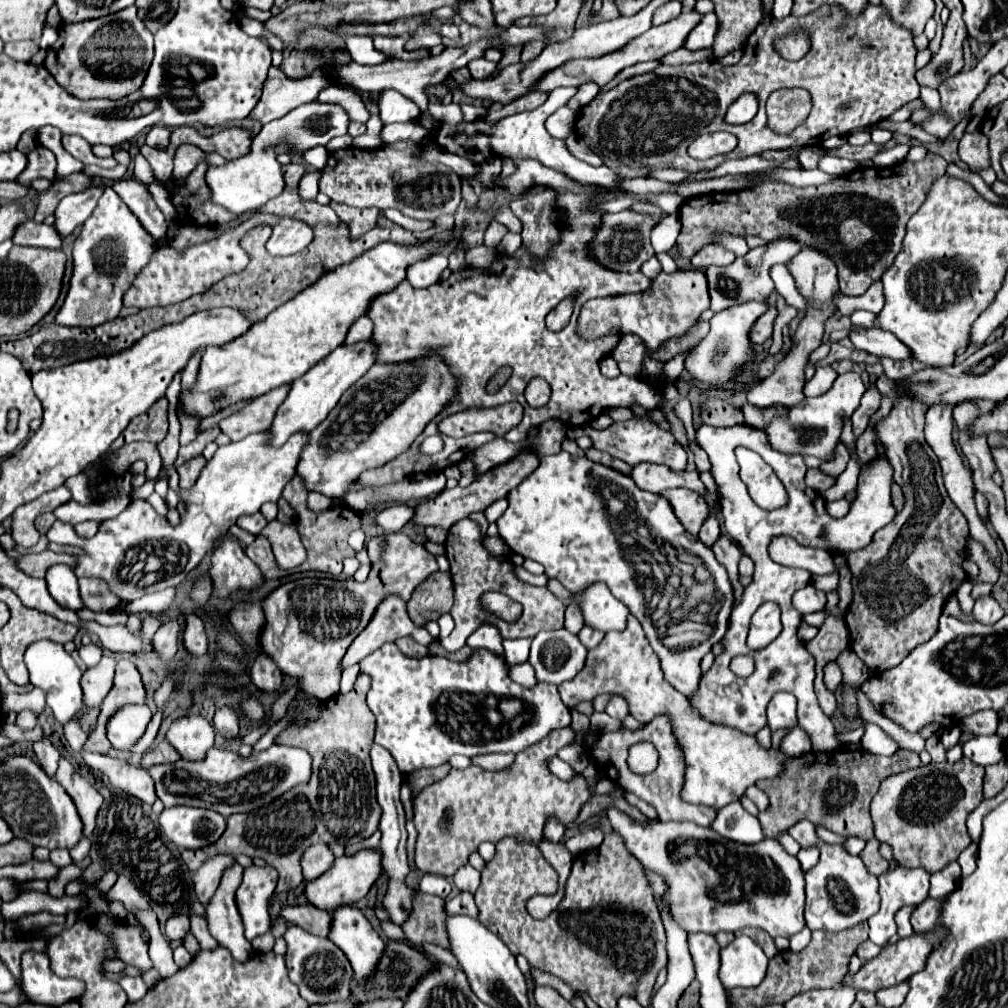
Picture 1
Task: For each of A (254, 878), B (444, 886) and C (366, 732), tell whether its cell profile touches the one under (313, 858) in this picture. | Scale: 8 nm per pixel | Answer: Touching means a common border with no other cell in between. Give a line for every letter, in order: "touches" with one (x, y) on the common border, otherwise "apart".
A: apart
B: apart
C: touches (304, 852)

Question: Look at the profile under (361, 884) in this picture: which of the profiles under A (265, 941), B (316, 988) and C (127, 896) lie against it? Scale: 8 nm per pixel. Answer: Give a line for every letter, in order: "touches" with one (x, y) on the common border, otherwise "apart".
A: apart
B: apart
C: apart

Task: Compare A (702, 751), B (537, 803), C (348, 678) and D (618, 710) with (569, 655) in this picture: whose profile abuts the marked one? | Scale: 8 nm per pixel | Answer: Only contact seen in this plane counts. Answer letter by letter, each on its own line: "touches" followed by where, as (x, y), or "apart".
A: touches (578, 672)
B: apart
C: apart
D: apart

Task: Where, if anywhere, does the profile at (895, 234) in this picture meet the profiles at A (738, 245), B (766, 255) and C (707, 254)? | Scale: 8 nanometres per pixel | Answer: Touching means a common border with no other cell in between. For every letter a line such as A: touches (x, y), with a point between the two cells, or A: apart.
A: touches (728, 234)
B: touches (789, 238)
C: touches (701, 249)

